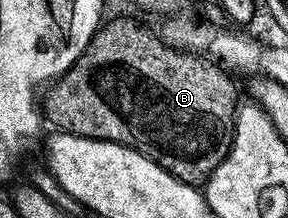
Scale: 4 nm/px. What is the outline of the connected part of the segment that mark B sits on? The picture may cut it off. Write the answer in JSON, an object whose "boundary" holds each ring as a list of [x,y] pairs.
{"boundary":[[[113,18],[108,22],[109,19],[98,26],[96,34],[93,35],[92,40],[89,42],[89,47],[77,57],[72,68],[65,71],[60,78],[56,79],[48,87],[50,90],[49,95],[45,98],[45,110],[43,106],[44,117],[46,119],[49,117],[57,125],[56,129],[58,131],[67,134],[78,134],[80,138],[94,138],[97,142],[118,142],[124,146],[129,146],[132,150],[137,150],[143,156],[147,156],[152,162],[159,163],[164,170],[171,172],[171,176],[175,176],[184,182],[190,184],[204,184],[208,182],[209,177],[215,172],[215,168],[219,168],[219,164],[227,156],[227,152],[233,143],[234,123],[239,105],[236,84],[228,78],[230,75],[217,62],[205,56],[196,58],[193,55],[196,53],[186,52],[168,41],[165,43],[155,31],[148,30],[143,23],[136,22],[133,18]]]}

